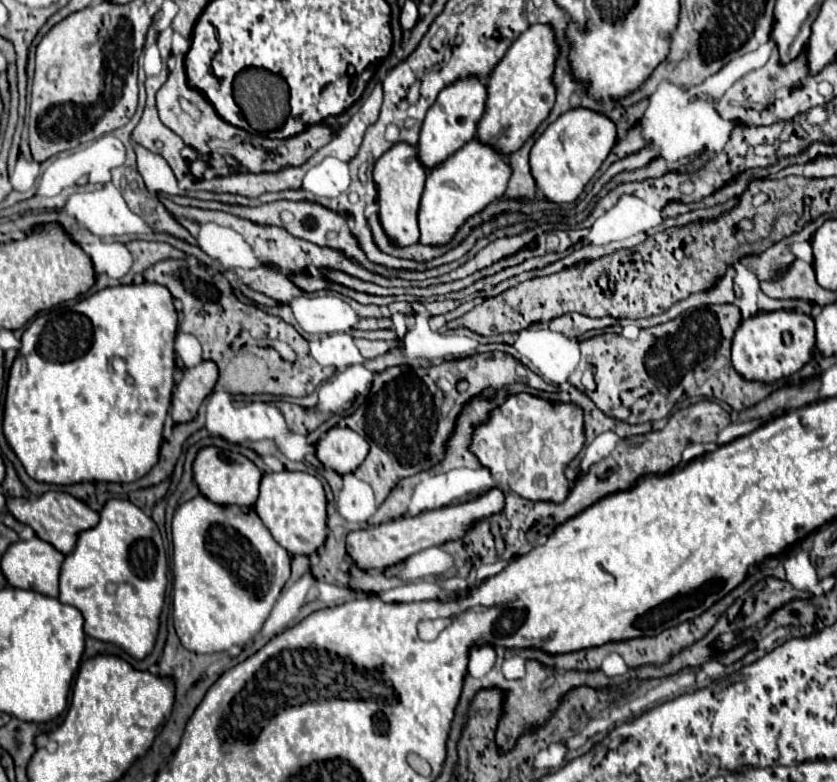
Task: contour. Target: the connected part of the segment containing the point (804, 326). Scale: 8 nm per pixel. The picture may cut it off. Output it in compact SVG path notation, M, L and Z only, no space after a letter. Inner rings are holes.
M774 311L758 313L740 323L732 341L732 365L748 381L772 385L784 377L800 371L810 359L814 349L814 319L804 313Z

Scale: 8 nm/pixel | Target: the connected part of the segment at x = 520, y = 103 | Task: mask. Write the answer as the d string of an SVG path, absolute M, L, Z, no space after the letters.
M532 25L526 29L506 51L500 63L492 69L486 83L486 107L476 125L476 139L502 155L510 155L522 147L522 143L536 131L536 127L548 117L556 89L552 89L552 71L556 61L554 33L548 25Z

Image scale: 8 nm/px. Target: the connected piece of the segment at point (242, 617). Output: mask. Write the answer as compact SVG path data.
M198 495L180 505L172 519L174 573L174 629L192 653L218 653L232 645L246 645L262 629L284 583L290 577L290 555L282 549L252 507L216 505Z

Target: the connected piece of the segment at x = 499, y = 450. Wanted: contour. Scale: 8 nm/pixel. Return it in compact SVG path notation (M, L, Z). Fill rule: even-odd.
M520 393L510 395L486 425L476 427L470 449L490 469L498 485L510 487L510 491L528 501L562 503L570 493L570 483L564 475L566 465L578 455L582 445L584 423L578 405L552 405L540 397Z

